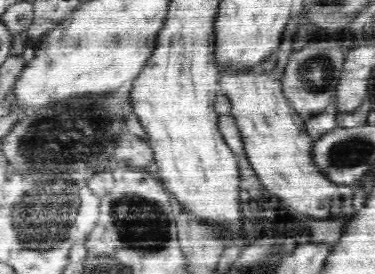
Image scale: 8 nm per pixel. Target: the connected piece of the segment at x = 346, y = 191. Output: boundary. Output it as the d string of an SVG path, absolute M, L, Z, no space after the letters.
M255 67L243 73L220 73L219 93L226 96L230 101L230 115L234 117L235 123L239 128L243 147L247 155L247 159L259 178L259 181L264 185L264 188L277 195L289 209L305 213L309 217L315 217L315 221L327 219L327 217L353 217L353 207L351 201L355 197L357 191L356 184L341 184L335 183L327 178L325 172L317 167L314 159L314 140L305 129L305 119L299 117L298 112L285 98L282 92L282 81L279 78L268 75L265 70Z

